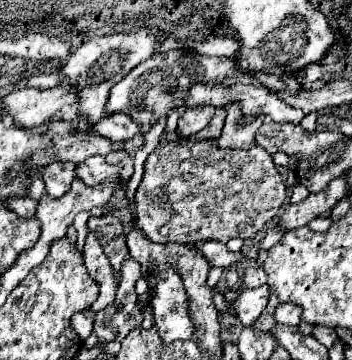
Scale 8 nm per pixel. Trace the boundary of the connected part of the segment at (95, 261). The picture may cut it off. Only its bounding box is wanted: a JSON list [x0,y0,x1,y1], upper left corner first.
[84,233,116,311]

